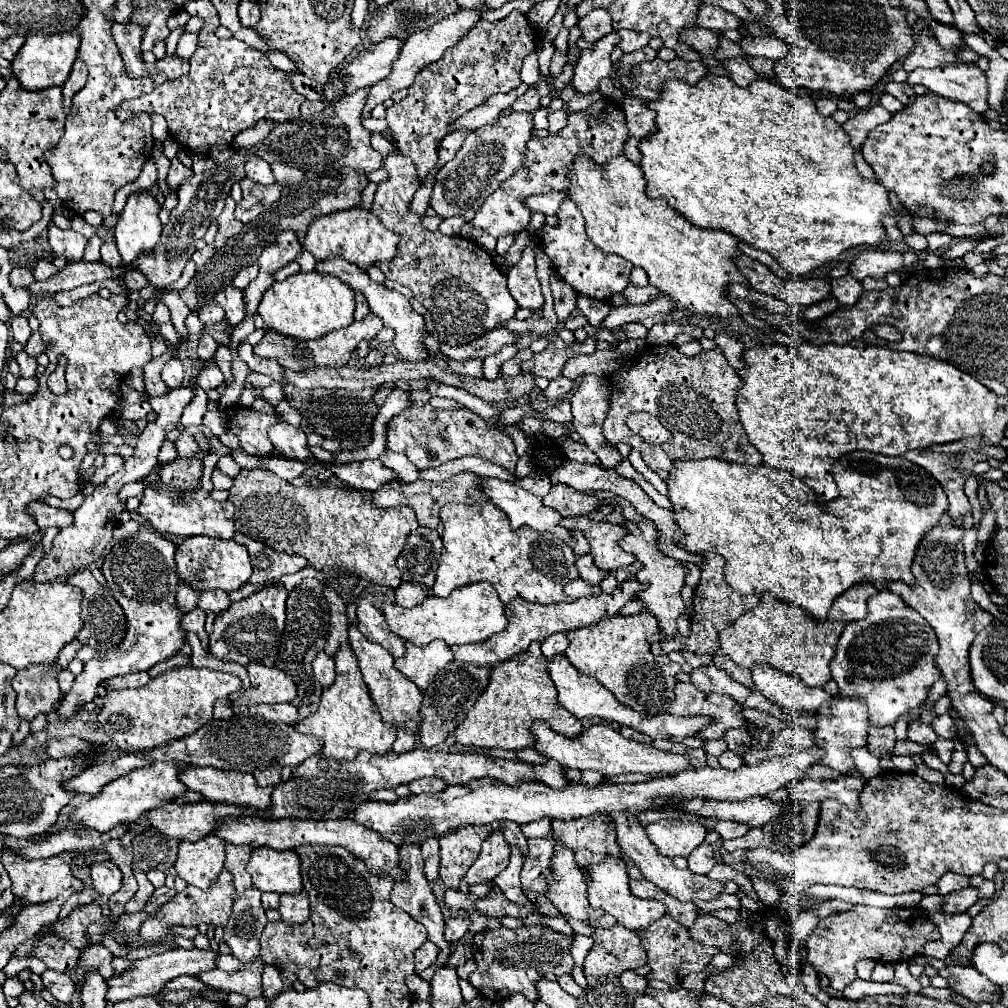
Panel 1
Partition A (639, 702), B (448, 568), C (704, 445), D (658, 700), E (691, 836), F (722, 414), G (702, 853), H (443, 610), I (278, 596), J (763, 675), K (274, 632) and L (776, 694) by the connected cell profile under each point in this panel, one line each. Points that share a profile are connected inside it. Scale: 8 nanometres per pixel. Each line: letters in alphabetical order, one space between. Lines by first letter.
A D
B
C F
E
G
H
I K
J L

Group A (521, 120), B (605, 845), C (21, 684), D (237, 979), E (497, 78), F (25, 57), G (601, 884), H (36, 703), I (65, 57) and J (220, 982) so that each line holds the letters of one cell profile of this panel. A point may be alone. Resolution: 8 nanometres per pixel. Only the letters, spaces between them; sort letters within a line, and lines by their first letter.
A
B
C H
D J
E
F I
G

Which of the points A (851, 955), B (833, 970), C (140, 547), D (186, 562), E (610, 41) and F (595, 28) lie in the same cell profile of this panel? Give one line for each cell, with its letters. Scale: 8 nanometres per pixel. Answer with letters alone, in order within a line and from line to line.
A B
C
D
E
F

